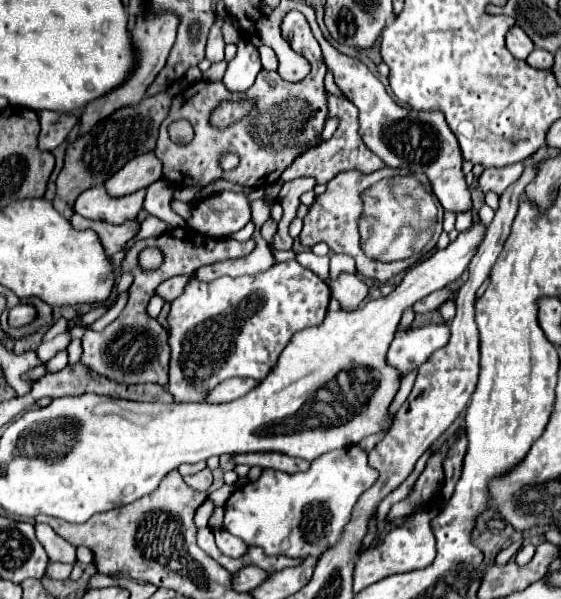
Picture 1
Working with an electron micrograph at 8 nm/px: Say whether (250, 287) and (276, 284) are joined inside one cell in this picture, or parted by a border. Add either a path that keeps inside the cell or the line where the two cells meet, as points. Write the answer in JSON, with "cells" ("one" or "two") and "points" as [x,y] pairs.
{"cells":"one","points":[[263,284]]}

